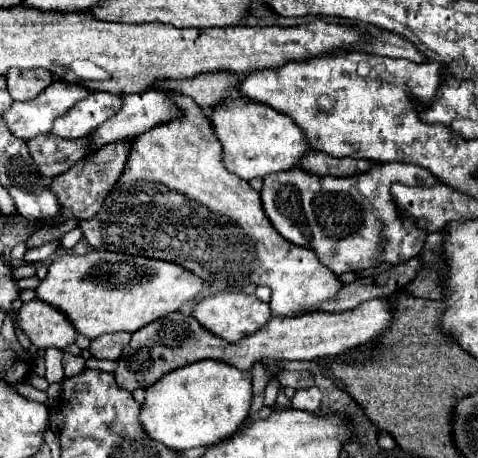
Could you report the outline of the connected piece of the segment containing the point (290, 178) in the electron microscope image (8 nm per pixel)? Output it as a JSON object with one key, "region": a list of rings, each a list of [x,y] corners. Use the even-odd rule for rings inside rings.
{"region":[[[292,168],[292,172],[276,172],[272,176],[266,176],[260,196],[262,208],[274,230],[288,242],[314,250],[318,260],[334,274],[364,270],[382,264],[382,224],[376,218],[376,210],[366,202],[366,198],[356,190],[356,186],[350,184],[348,178],[316,176],[300,168]]]}

